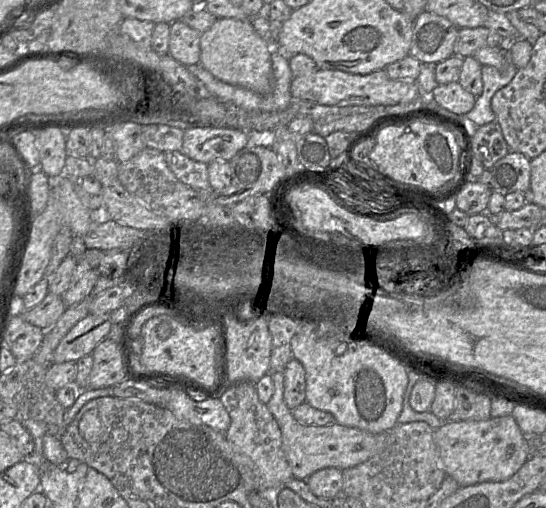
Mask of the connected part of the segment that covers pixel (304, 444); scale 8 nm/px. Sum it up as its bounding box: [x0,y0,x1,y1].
[266,371,387,480]

